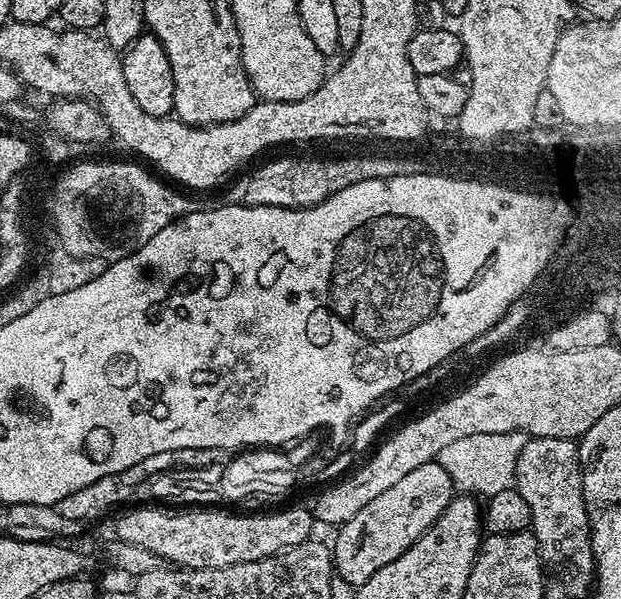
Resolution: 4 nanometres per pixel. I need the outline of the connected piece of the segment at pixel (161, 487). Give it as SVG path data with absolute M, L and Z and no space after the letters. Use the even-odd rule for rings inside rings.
M211 465L207 468L190 469L185 478L186 473L181 470L169 471L164 474L158 474L154 478L143 481L133 488L123 484L118 480L118 477L103 477L102 480L97 480L94 484L89 484L86 488L81 488L79 492L73 493L71 496L57 501L54 505L57 518L64 518L65 522L72 522L72 520L79 520L83 524L89 524L93 520L99 519L105 515L111 507L117 504L122 506L133 504L149 504L152 502L160 502L164 499L167 504L173 506L185 506L190 502L189 496L199 494L213 494L219 493L221 479L223 478L224 466ZM129 500L133 502L127 503Z

